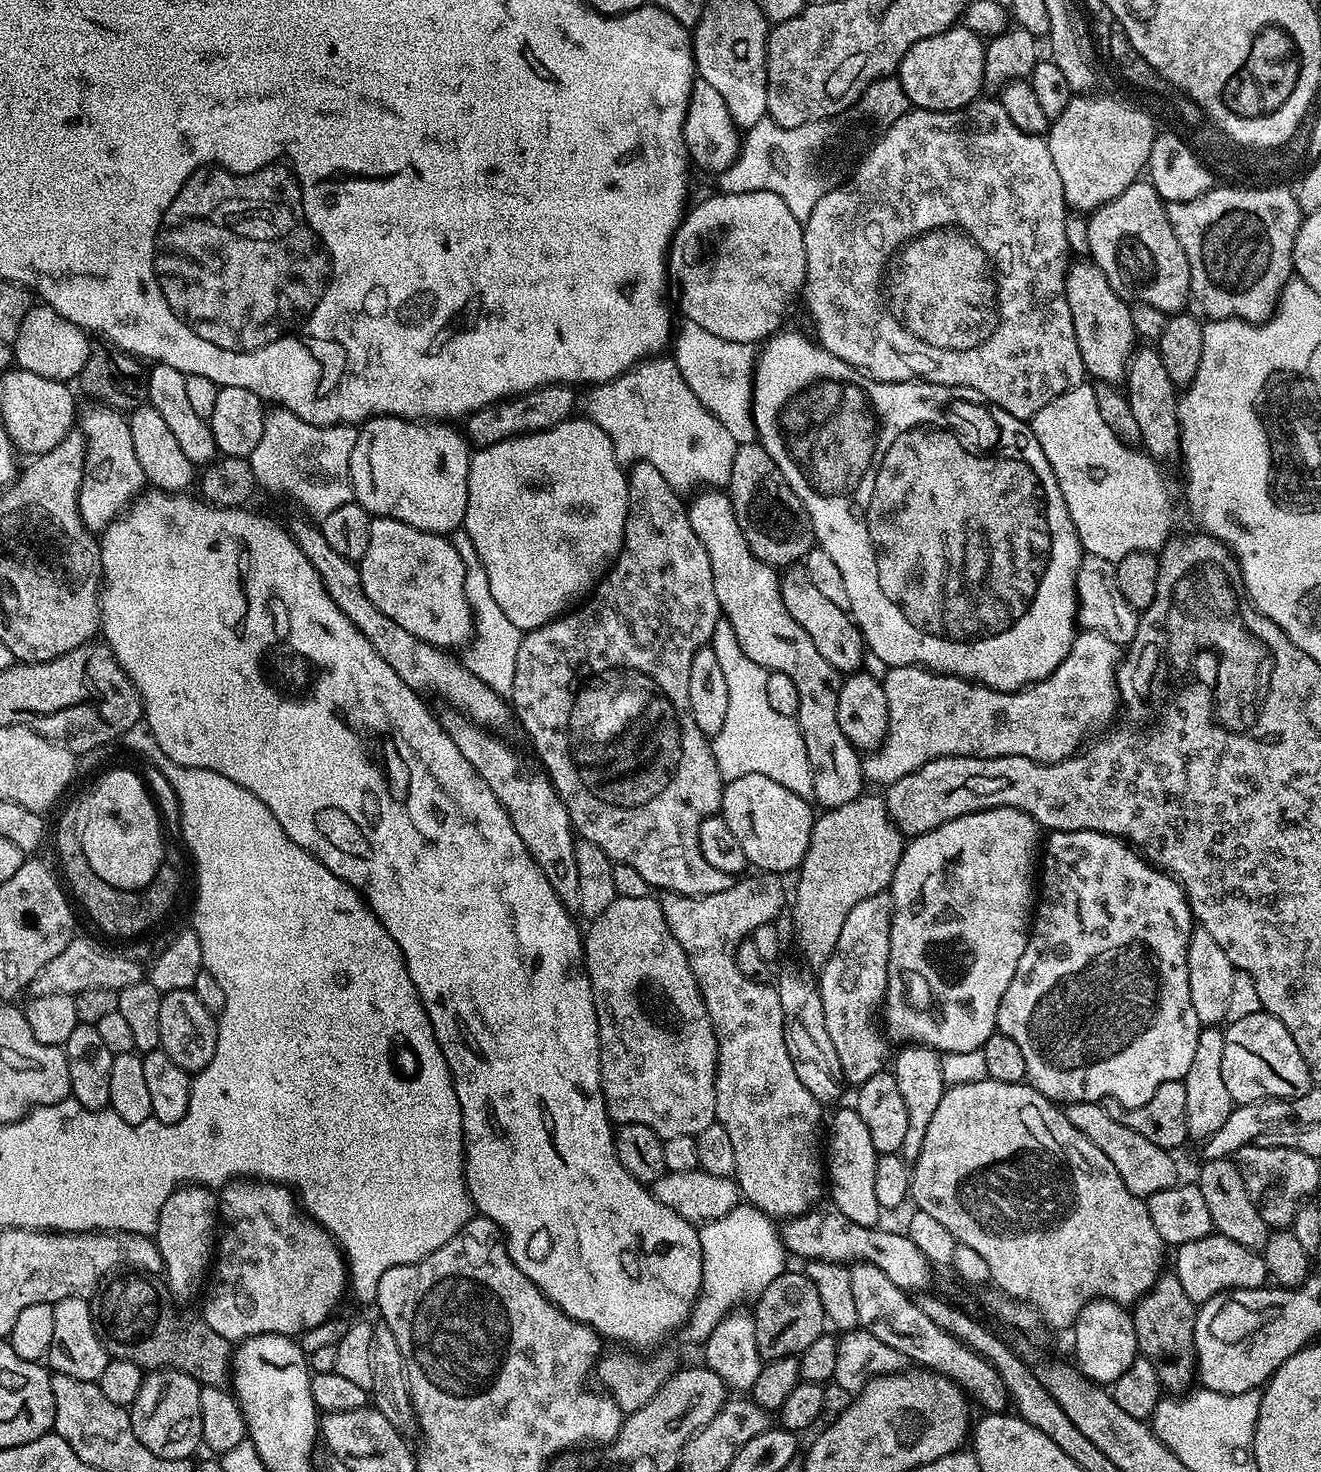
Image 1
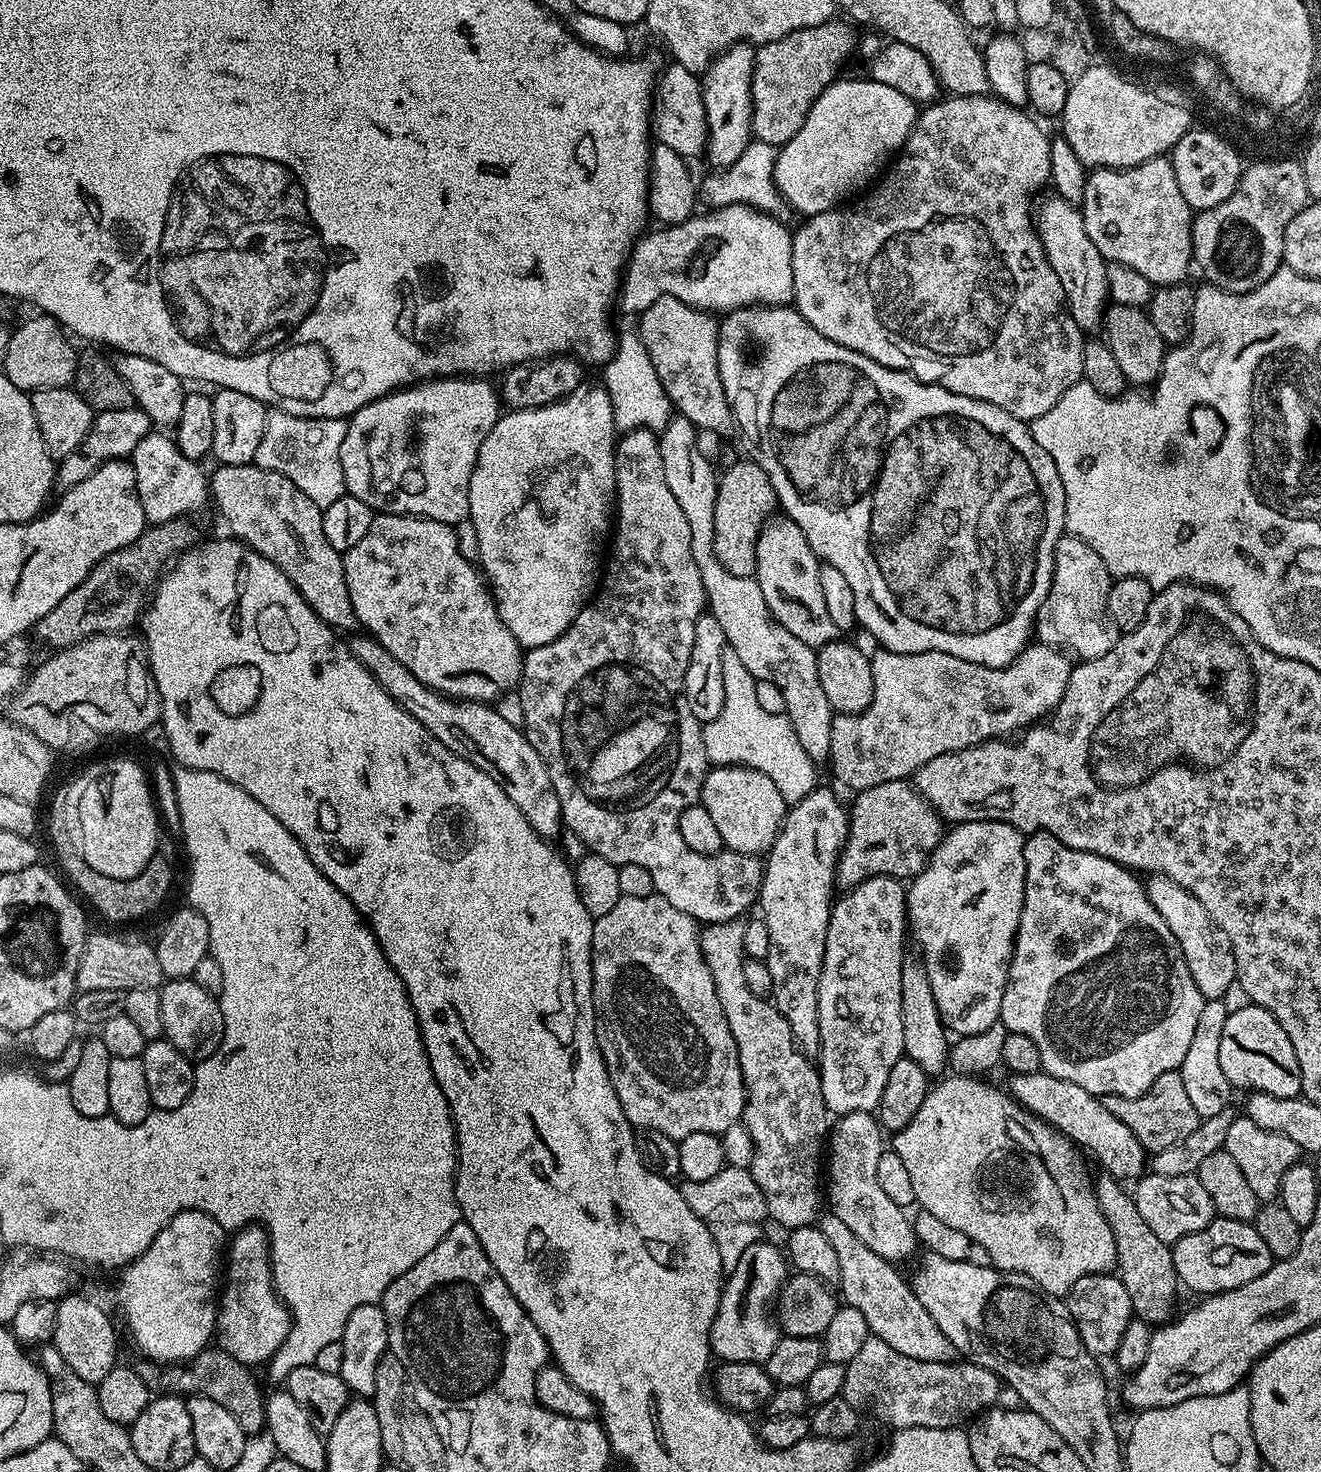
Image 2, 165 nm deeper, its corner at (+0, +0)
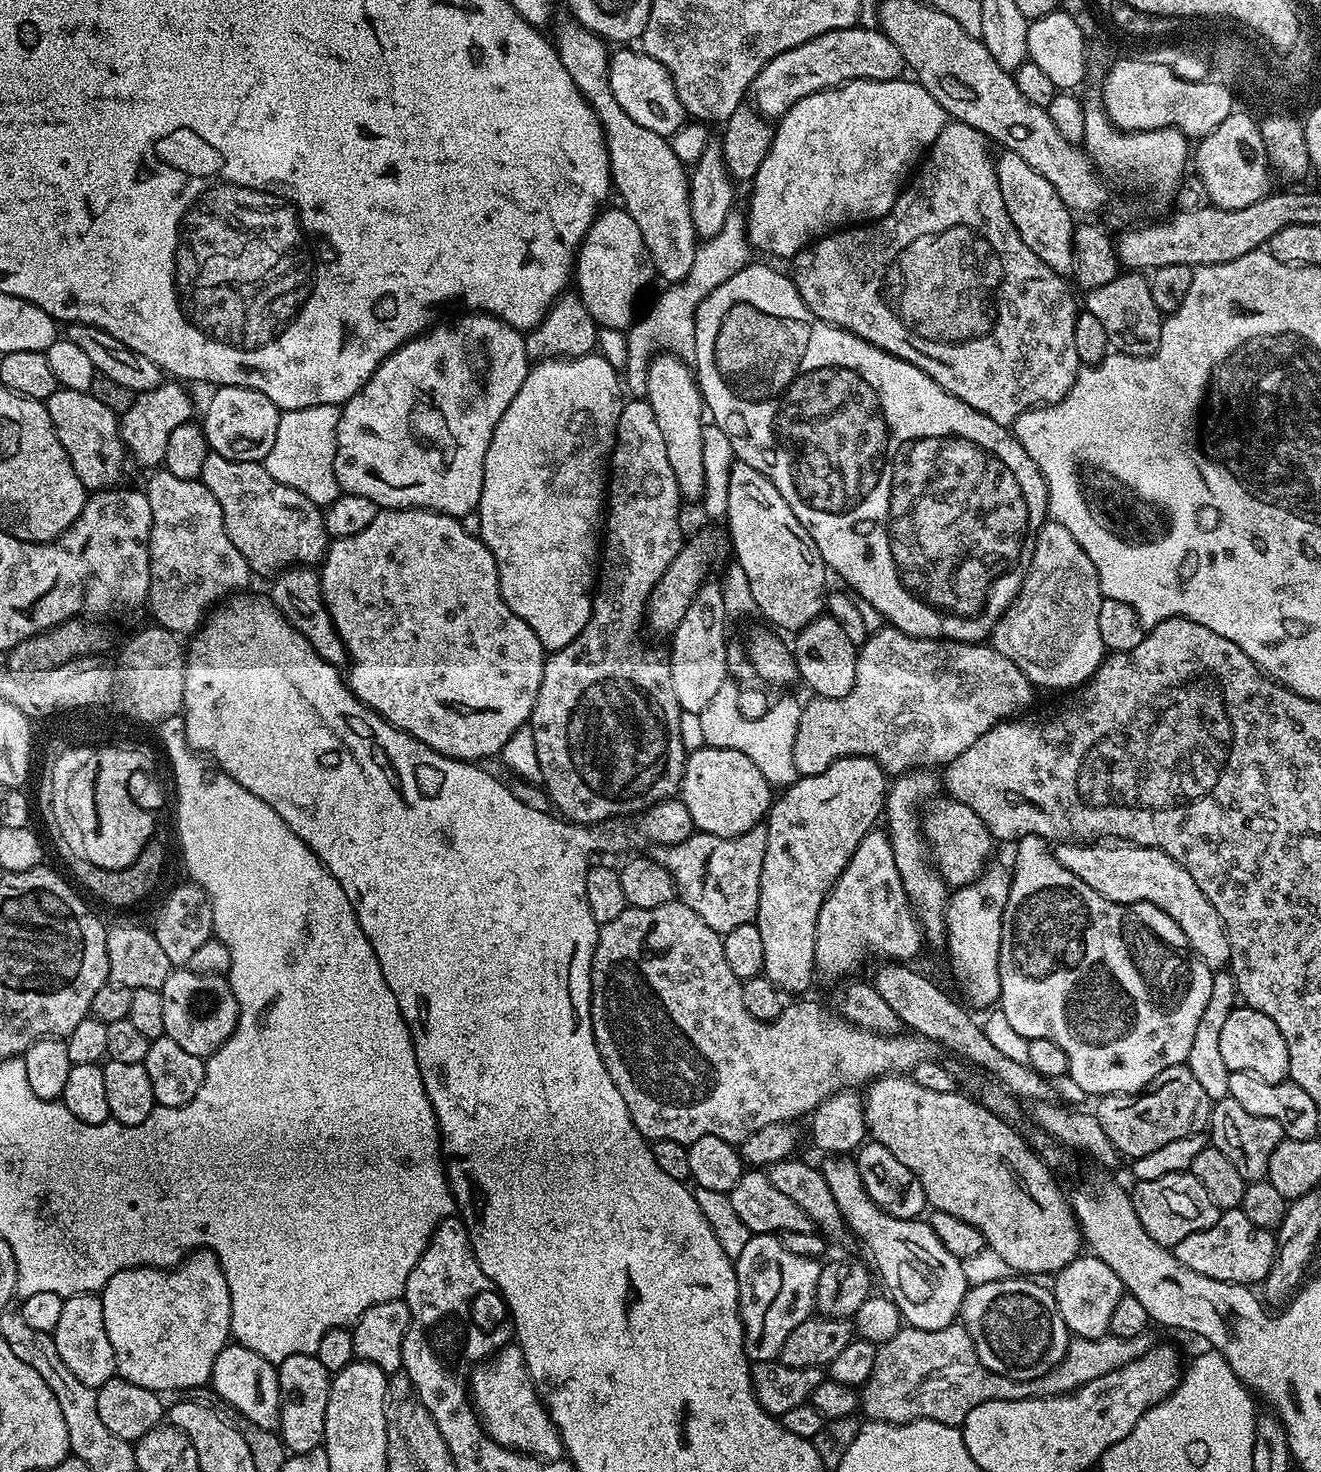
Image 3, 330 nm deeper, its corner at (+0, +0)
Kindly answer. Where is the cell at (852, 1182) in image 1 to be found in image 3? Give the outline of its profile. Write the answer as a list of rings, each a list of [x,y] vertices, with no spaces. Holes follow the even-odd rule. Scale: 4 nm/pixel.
[[[843,1155],[829,1157],[826,1163],[821,1163],[820,1169],[824,1180],[830,1186],[830,1192],[834,1202],[838,1205],[840,1216],[843,1218],[845,1227],[852,1231],[868,1246],[868,1250],[876,1264],[875,1271],[881,1276],[887,1293],[895,1301],[900,1311],[903,1323],[913,1328],[922,1330],[942,1330],[950,1326],[960,1315],[960,1307],[964,1301],[964,1295],[968,1292],[969,1285],[962,1274],[961,1260],[942,1242],[938,1242],[938,1234],[923,1219],[902,1220],[894,1218],[882,1211],[880,1207],[865,1192],[864,1183],[861,1180],[860,1171],[856,1164]]]

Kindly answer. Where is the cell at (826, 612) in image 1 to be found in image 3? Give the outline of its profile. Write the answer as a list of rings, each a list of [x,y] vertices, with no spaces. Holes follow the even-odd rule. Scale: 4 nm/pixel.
[[[739,462],[732,465],[726,523],[736,547],[735,563],[746,574],[746,582],[750,582],[752,603],[760,607],[770,623],[777,624],[772,626],[799,630],[825,611],[826,565],[822,554],[786,498],[778,494],[778,486],[754,466]]]

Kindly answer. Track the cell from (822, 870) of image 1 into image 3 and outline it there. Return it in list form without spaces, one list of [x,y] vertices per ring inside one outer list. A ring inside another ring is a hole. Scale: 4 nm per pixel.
[[[951,798],[940,799],[933,799],[924,820],[922,816],[922,836],[930,849],[930,859],[949,885],[975,884],[989,863],[994,837],[970,806]]]

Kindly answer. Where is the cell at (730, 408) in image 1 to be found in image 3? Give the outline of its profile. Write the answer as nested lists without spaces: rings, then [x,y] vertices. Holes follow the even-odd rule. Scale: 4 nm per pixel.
[[[740,213],[728,215],[722,230],[716,236],[705,239],[696,250],[691,270],[685,280],[673,283],[662,293],[651,308],[646,320],[635,321],[627,333],[627,366],[624,369],[624,384],[631,397],[640,398],[647,393],[648,368],[653,355],[663,352],[676,355],[685,362],[696,356],[696,312],[700,303],[710,295],[718,285],[729,280],[734,273],[740,272],[750,260],[752,254],[747,237],[747,219]]]

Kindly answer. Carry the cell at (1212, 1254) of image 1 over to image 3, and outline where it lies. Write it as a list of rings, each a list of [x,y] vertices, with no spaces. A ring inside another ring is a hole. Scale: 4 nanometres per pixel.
[[[1224,1210],[1214,1226],[1182,1238],[1182,1242],[1178,1242],[1170,1251],[1178,1258],[1178,1262],[1182,1262],[1182,1266],[1190,1266],[1194,1274],[1231,1284],[1256,1286],[1263,1282],[1275,1265],[1276,1238],[1269,1229],[1255,1228],[1244,1212]]]

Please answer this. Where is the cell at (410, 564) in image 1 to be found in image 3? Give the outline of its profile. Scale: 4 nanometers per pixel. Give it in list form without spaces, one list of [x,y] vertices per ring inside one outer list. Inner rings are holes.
[[[419,508],[377,511],[374,522],[370,522],[362,534],[341,540],[333,539],[329,543],[328,551],[324,553],[324,559],[319,565],[318,575],[320,594],[324,598],[324,605],[328,607],[340,641],[344,643],[347,655],[356,659],[356,665],[352,668],[352,680],[350,676],[350,687],[358,699],[363,700],[389,724],[452,760],[484,762],[487,756],[499,757],[514,732],[531,721],[532,707],[542,686],[546,650],[542,642],[538,642],[538,634],[534,634],[534,630],[530,630],[530,626],[526,626],[526,622],[522,622],[522,618],[518,618],[518,614],[506,606],[500,593],[496,563],[484,541],[479,536],[466,534],[457,517]]]

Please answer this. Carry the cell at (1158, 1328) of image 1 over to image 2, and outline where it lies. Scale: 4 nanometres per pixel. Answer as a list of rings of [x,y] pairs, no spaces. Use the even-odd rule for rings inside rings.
[[[1105,1172],[1099,1175],[1093,1181],[1093,1192],[1114,1234],[1116,1270],[1126,1292],[1130,1294],[1133,1313],[1137,1319],[1153,1326],[1165,1325],[1173,1317],[1176,1288],[1180,1286],[1177,1271],[1174,1270],[1171,1245],[1162,1242],[1146,1225],[1142,1214],[1138,1213],[1135,1199],[1129,1191],[1123,1190],[1125,1187],[1118,1180]]]

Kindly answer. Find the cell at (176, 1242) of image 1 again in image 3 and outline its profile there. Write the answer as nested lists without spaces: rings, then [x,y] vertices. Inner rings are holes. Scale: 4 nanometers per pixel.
[[[202,1250],[192,1255],[176,1265],[175,1268],[127,1268],[118,1274],[114,1274],[114,1278],[110,1278],[110,1282],[106,1282],[103,1292],[99,1293],[102,1302],[102,1318],[106,1322],[106,1334],[110,1334],[110,1346],[114,1346],[114,1354],[116,1355],[116,1371],[124,1380],[134,1382],[138,1386],[148,1388],[154,1393],[165,1394],[164,1392],[176,1392],[179,1388],[200,1388],[203,1384],[207,1385],[212,1379],[212,1371],[214,1370],[214,1362],[218,1358],[218,1354],[222,1354],[222,1350],[227,1348],[230,1343],[232,1334],[232,1303],[230,1302],[230,1290],[226,1286],[226,1278],[224,1271],[220,1265],[220,1259],[210,1250]]]

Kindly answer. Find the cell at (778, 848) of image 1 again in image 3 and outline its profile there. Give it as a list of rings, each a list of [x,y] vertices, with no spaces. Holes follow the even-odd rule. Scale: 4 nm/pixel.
[[[694,748],[687,753],[680,778],[678,799],[690,810],[693,829],[727,840],[746,834],[767,817],[774,799],[773,785],[738,750]]]

